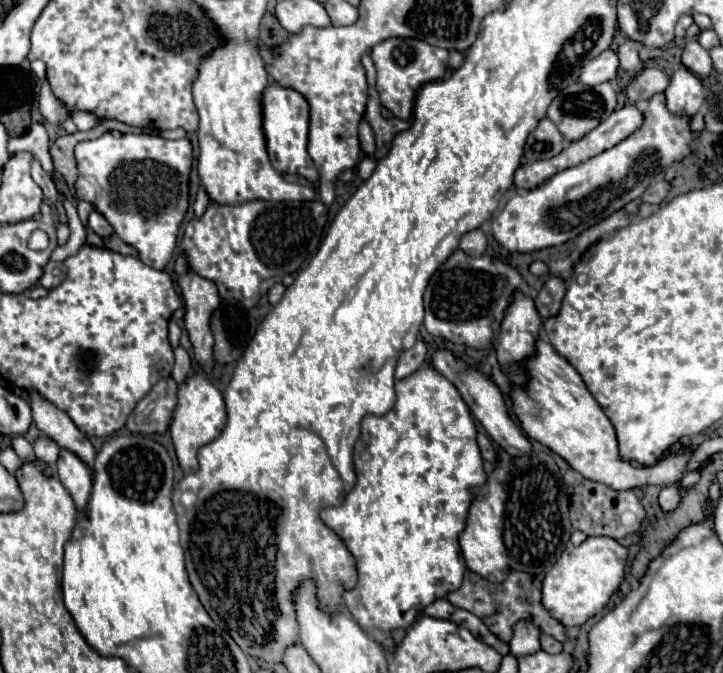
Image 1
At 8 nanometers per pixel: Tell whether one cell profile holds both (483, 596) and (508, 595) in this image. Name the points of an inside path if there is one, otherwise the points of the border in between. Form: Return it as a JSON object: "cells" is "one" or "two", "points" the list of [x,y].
{"cells":"one","points":[[496,603]]}

